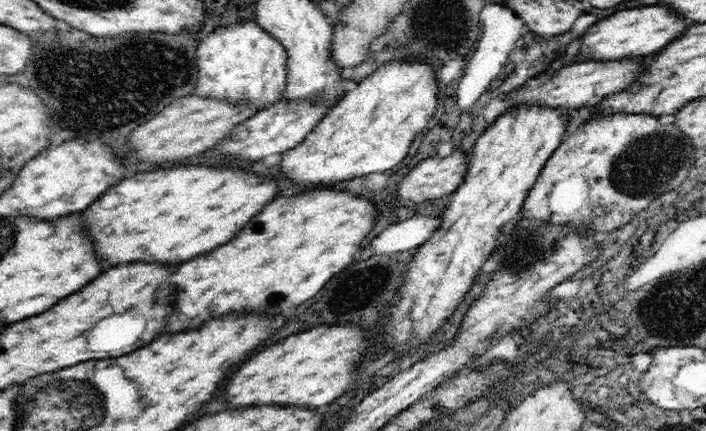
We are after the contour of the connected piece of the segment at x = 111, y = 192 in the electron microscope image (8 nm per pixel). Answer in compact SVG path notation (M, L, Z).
M178 166L170 170L136 174L134 178L128 178L114 188L108 188L108 192L104 192L100 200L96 200L86 212L82 212L80 218L88 228L88 234L92 236L96 254L104 258L102 270L128 262L182 264L232 240L254 214L258 214L266 204L276 198L276 192L276 180L264 174L230 170L226 166Z

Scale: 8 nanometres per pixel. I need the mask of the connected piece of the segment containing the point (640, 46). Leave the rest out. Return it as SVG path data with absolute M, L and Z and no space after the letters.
M644 6L644 8L632 8L632 10L620 10L614 16L596 22L582 38L580 54L584 58L592 60L624 60L634 56L648 56L654 52L660 52L664 46L668 46L680 32L684 32L686 24L676 16L676 12L664 8L664 6Z

